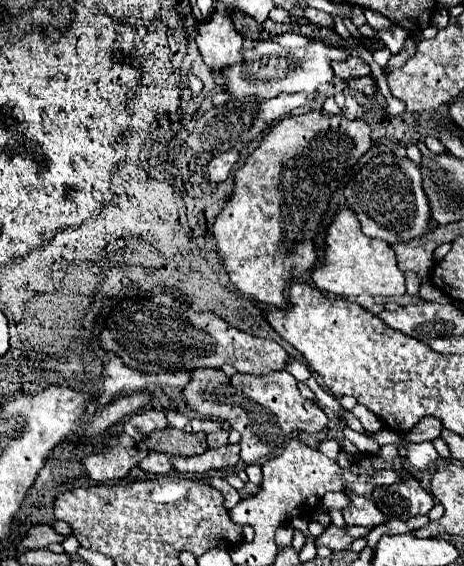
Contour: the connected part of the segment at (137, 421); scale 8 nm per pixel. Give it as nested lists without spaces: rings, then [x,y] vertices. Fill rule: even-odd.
[[[150,408],[141,413],[135,413],[124,423],[124,432],[134,440],[144,440],[152,430],[168,428],[165,412]]]

